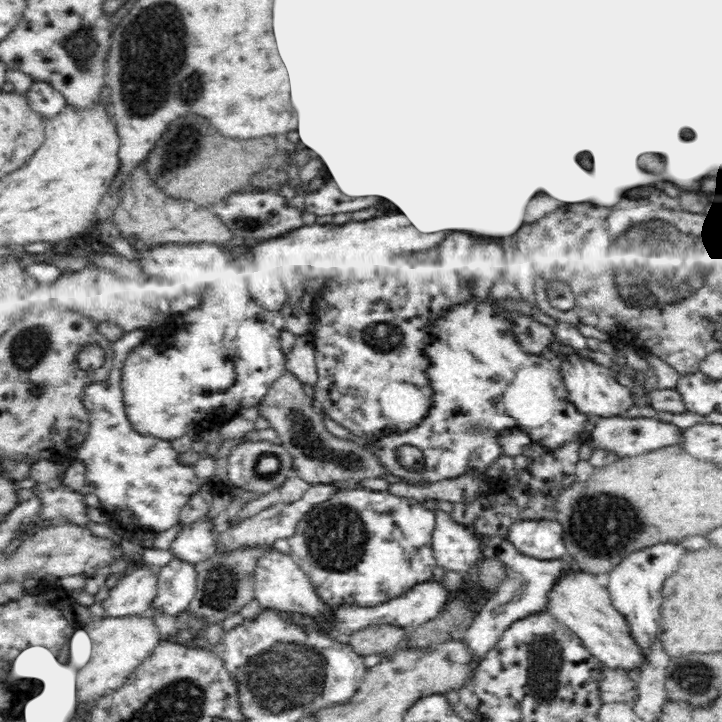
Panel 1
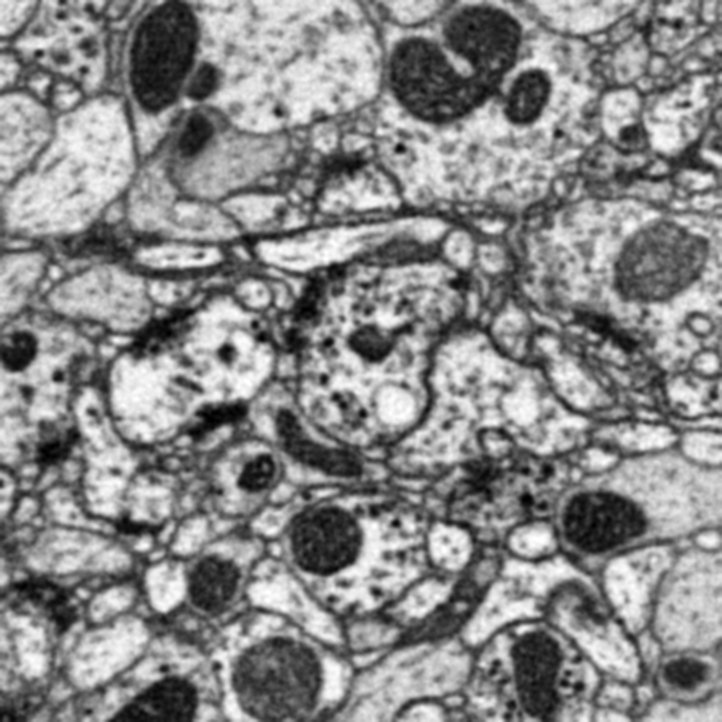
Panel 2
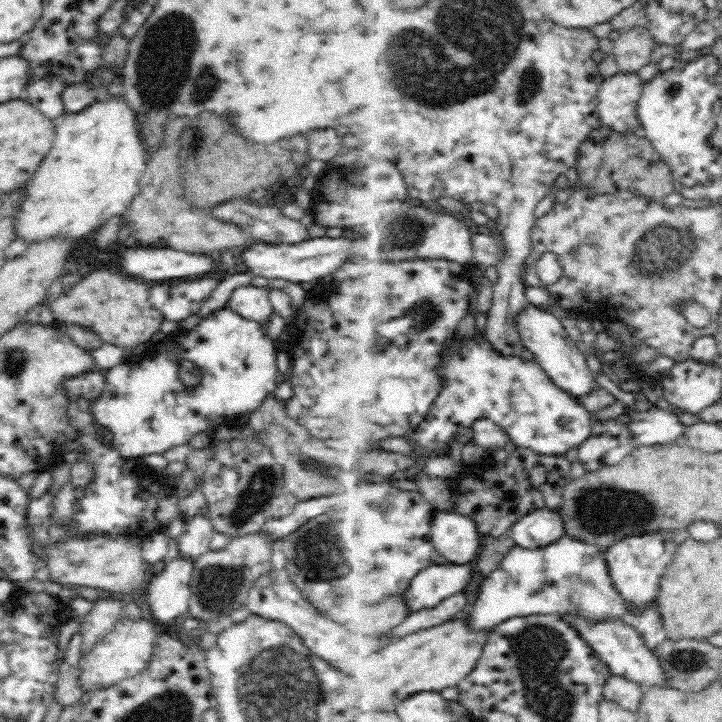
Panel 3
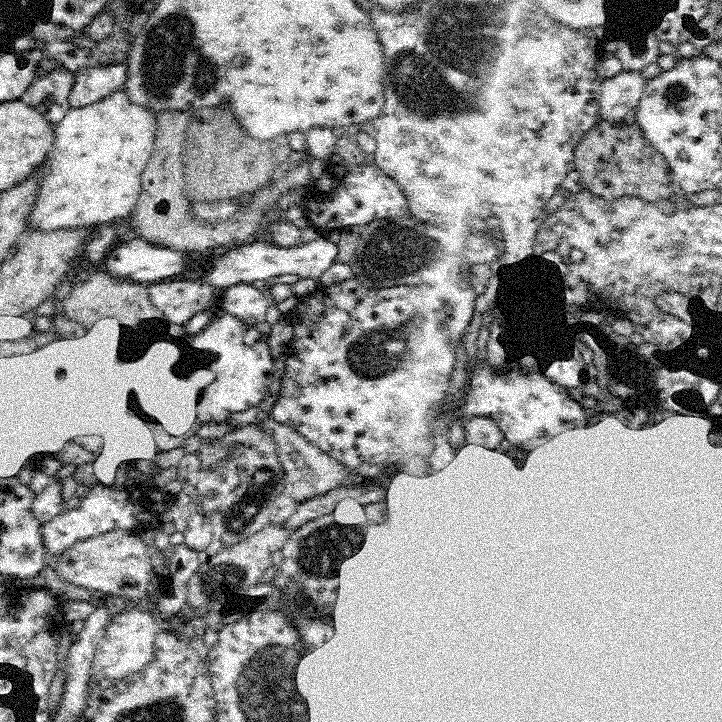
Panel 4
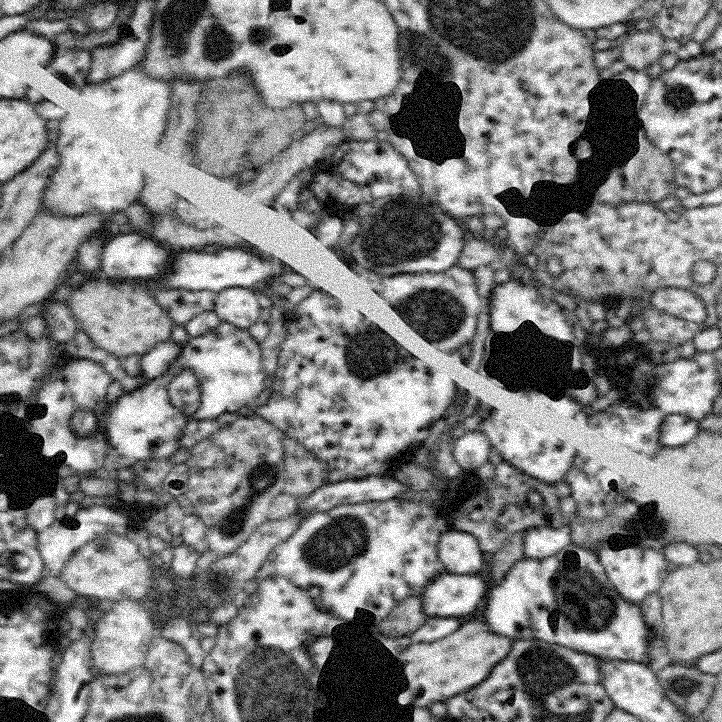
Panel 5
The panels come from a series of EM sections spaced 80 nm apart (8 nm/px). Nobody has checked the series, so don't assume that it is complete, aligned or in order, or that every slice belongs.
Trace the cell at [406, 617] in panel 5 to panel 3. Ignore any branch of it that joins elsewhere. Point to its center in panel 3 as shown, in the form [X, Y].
[379, 620]

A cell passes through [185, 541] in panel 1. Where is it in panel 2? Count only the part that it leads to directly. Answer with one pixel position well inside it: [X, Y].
[194, 533]

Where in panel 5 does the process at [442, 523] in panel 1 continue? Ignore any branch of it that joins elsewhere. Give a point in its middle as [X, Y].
[459, 553]

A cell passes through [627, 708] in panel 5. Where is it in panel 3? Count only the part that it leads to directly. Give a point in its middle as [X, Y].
[616, 641]

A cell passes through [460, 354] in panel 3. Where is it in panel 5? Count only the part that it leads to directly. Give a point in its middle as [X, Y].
[537, 439]

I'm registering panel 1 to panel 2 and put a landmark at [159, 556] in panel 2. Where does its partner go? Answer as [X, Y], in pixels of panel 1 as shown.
[169, 555]

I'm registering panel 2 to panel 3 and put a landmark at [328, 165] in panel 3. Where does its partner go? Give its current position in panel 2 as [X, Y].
[328, 155]

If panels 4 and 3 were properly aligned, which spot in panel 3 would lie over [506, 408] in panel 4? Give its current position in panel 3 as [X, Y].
[504, 407]

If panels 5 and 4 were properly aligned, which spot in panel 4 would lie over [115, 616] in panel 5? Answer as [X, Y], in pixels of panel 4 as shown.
[121, 612]

